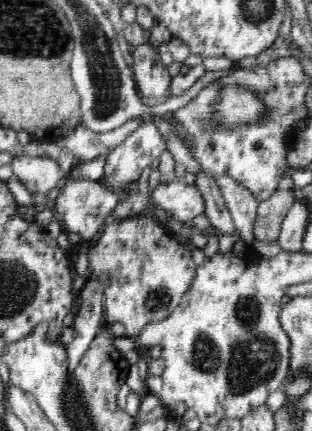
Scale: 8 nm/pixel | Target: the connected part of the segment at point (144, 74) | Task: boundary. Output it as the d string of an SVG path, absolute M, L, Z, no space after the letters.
M143 43L139 47L135 47L132 53L134 59L133 75L138 87L139 94L144 100L164 100L169 94L168 89L171 85L172 76L167 70L167 66L161 62L156 48L149 43Z

